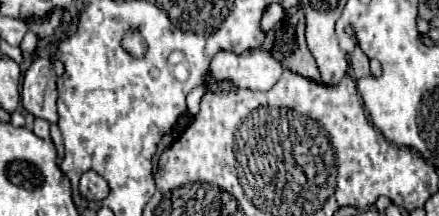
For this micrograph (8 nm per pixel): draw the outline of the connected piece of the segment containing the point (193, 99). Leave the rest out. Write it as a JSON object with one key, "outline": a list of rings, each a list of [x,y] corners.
{"outline":[[[204,82],[204,84],[196,86],[196,88],[188,94],[188,112],[190,112],[192,116],[194,116],[194,114],[198,114],[200,100],[202,100],[202,96],[204,96],[204,92],[206,92],[206,86],[208,86],[208,82]]]}

